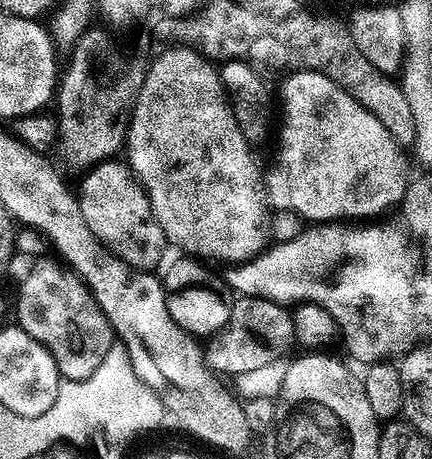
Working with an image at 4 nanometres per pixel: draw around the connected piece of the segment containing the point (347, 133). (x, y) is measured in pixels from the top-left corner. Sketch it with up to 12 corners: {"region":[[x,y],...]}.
{"region":[[277,89],[270,208],[355,223],[398,206],[404,146],[349,91]]}

